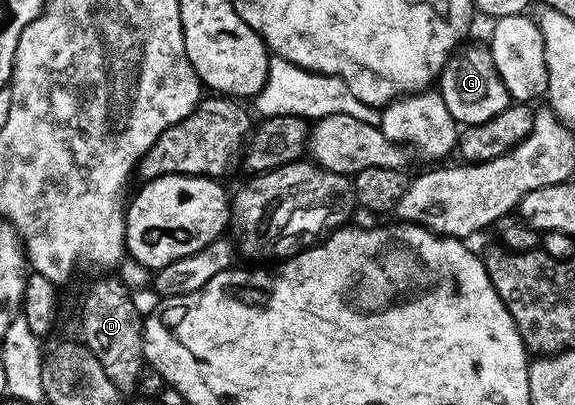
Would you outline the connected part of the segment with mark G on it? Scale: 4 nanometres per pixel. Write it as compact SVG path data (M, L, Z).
M461 45L452 51L451 58L444 66L438 79L438 93L450 108L450 116L457 124L473 126L490 120L490 116L498 116L510 104L506 84L502 82L498 68L495 67L489 47Z

